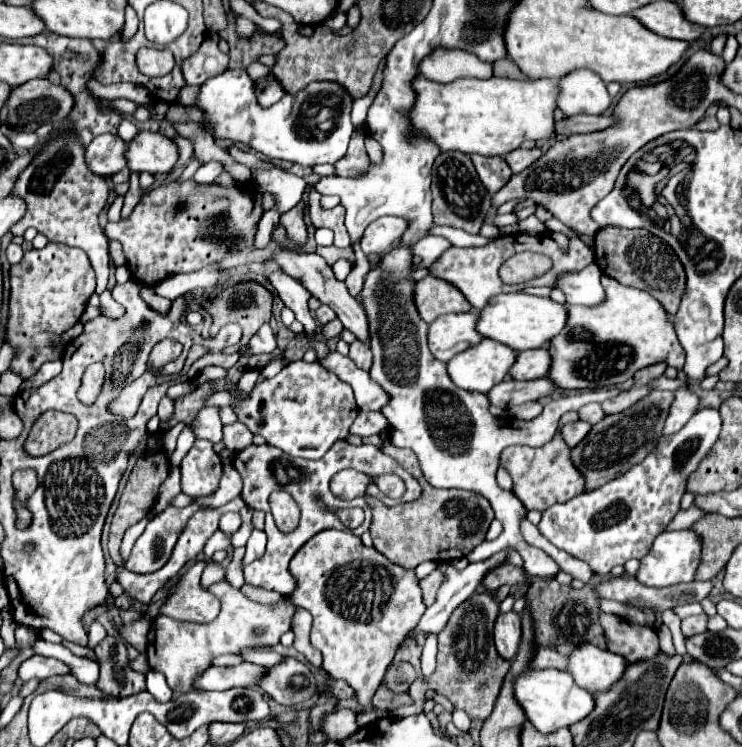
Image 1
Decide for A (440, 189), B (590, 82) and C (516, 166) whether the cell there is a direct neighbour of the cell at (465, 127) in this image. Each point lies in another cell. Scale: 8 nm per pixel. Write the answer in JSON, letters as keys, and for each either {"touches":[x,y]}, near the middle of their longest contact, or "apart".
{"A":{"touches":[456,151]},"B":{"touches":[559,93]},"C":{"touches":[511,150]}}

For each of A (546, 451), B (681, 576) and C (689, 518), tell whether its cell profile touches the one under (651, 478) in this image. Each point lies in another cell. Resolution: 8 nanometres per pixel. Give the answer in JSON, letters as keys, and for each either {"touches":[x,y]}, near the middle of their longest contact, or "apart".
{"A":{"touches":[564,501]},"B":{"touches":[652,545]},"C":{"touches":[671,520]}}

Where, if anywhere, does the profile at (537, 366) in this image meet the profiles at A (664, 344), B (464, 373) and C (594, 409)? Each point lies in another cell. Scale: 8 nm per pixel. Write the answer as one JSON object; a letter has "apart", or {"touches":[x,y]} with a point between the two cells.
{"A":{"touches":[551,360]},"B":{"touches":[512,364]},"C":"apart"}

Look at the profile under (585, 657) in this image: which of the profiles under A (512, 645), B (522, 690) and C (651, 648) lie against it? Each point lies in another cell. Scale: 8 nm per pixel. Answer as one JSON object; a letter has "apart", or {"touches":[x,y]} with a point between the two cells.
{"A":"apart","B":{"touches":[578,684]},"C":{"touches":[618,654]}}

